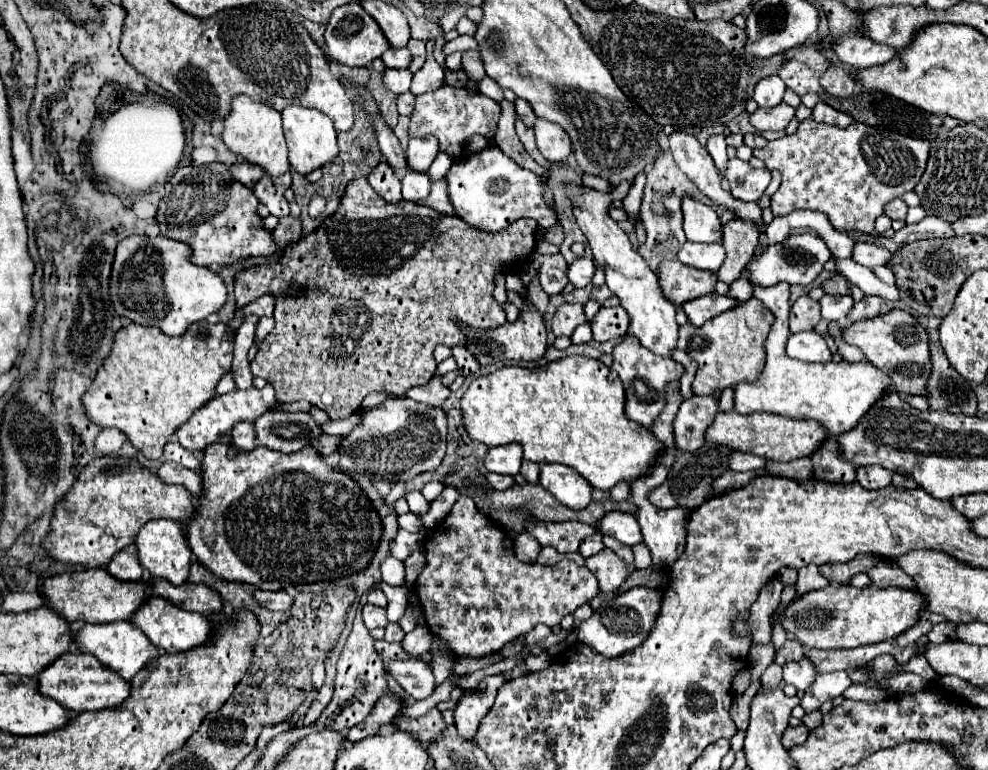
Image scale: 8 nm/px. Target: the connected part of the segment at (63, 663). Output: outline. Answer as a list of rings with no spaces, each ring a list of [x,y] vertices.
[[[67,653],[51,663],[39,675],[39,687],[43,695],[57,699],[65,709],[75,713],[83,711],[97,711],[97,709],[111,709],[121,705],[129,697],[131,683],[125,681],[119,673],[105,667],[99,659],[87,653]]]

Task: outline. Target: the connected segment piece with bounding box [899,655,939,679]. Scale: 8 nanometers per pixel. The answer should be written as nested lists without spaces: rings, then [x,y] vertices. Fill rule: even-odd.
[[[915,655],[907,665],[899,665],[899,673],[917,673],[921,677],[927,677],[927,679],[935,679],[939,677],[931,665],[927,663],[927,659],[923,655]]]

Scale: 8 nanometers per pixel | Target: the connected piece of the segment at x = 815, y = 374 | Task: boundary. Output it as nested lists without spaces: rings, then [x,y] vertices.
[[[777,283],[773,287],[755,287],[753,293],[757,299],[761,299],[775,315],[775,323],[771,327],[771,333],[767,337],[767,363],[761,373],[761,377],[753,383],[739,383],[735,387],[735,409],[741,415],[765,411],[775,413],[791,419],[819,419],[819,423],[825,423],[829,431],[835,435],[841,435],[845,431],[851,431],[863,415],[879,403],[885,393],[895,391],[889,375],[879,371],[869,361],[849,363],[841,359],[839,363],[805,363],[795,361],[785,353],[785,343],[789,333],[789,283]]]

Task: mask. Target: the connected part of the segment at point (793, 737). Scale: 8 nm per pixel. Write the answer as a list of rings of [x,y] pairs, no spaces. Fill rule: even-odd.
[[[799,725],[799,727],[787,727],[785,733],[783,733],[783,737],[781,737],[781,743],[783,743],[785,749],[791,749],[791,747],[795,747],[795,745],[805,743],[807,735],[809,735],[809,729],[807,729],[805,725]]]

